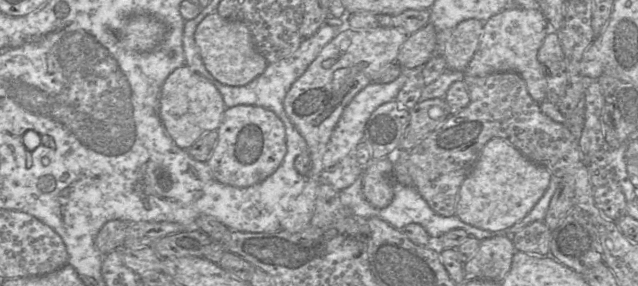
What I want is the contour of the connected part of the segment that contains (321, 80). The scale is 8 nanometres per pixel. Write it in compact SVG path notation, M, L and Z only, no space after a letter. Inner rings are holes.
M378 26L373 29L345 29L326 44L306 71L287 92L283 106L295 128L305 139L311 158L311 169L305 178L302 192L289 204L280 222L281 229L291 233L311 225L315 210L316 191L323 173L323 156L332 132L344 108L379 73L396 62L400 47L408 35L397 28Z

